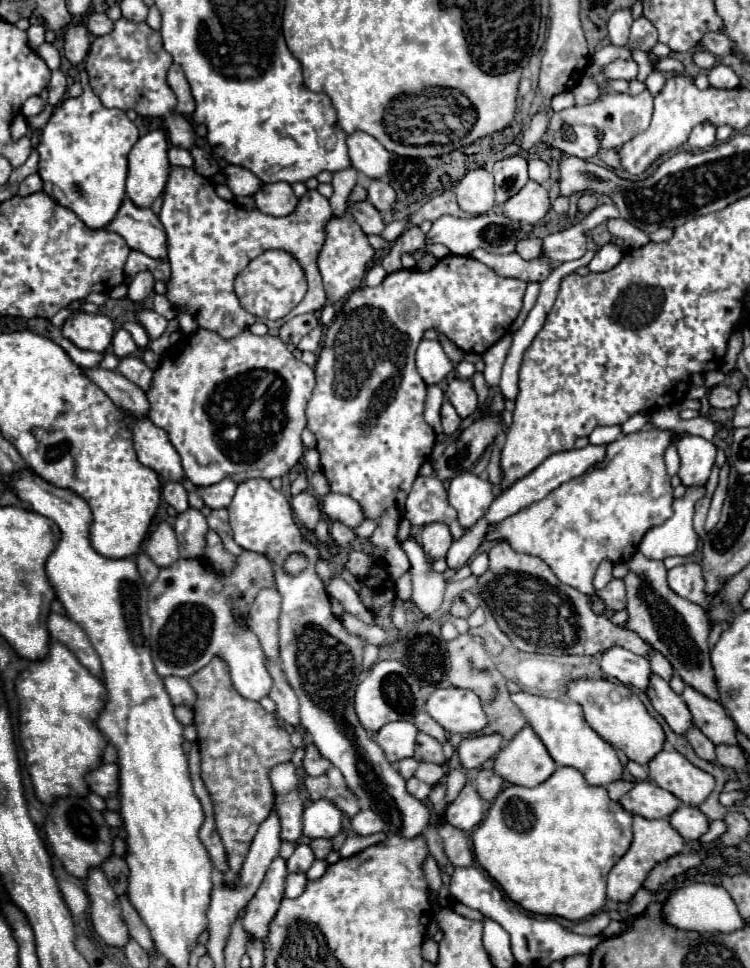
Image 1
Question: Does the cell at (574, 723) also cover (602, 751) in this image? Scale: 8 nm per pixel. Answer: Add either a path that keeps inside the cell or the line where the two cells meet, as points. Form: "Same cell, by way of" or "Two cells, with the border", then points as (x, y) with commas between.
Same cell, by way of (585, 739)

